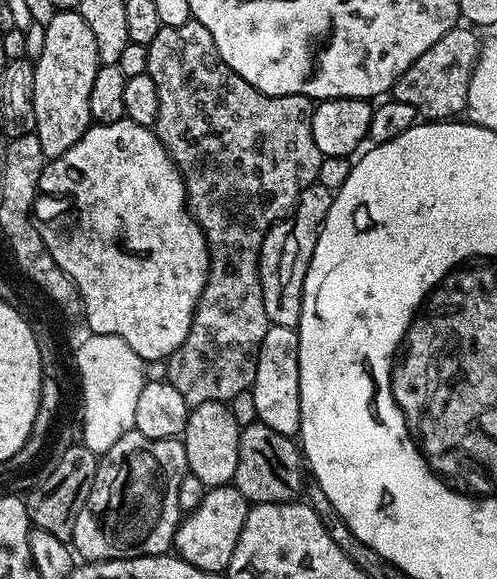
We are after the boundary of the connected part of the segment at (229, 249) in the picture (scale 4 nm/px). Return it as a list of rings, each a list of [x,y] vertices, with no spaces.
[[[190,20],[187,24],[178,26],[162,26],[160,32],[151,40],[149,47],[149,69],[147,73],[151,80],[155,80],[155,92],[159,92],[159,116],[155,133],[157,139],[165,146],[165,151],[171,156],[171,160],[177,166],[182,180],[185,182],[185,200],[189,215],[197,222],[197,227],[203,232],[205,243],[209,249],[209,279],[199,296],[199,304],[193,313],[193,323],[187,332],[187,340],[179,344],[175,353],[167,359],[169,374],[167,380],[187,400],[189,407],[208,402],[230,403],[239,392],[249,390],[255,380],[255,364],[259,360],[259,344],[263,344],[263,336],[267,336],[271,325],[267,316],[267,308],[263,308],[263,292],[259,280],[259,260],[261,259],[261,245],[265,239],[265,232],[275,222],[281,221],[292,210],[299,192],[303,188],[314,185],[319,172],[319,164],[323,155],[319,148],[315,148],[315,136],[311,132],[311,120],[313,119],[314,103],[302,94],[288,94],[282,98],[269,98],[263,92],[259,92],[243,76],[239,76],[219,56],[215,48],[215,40],[211,40],[211,32],[203,28],[203,24]]]

